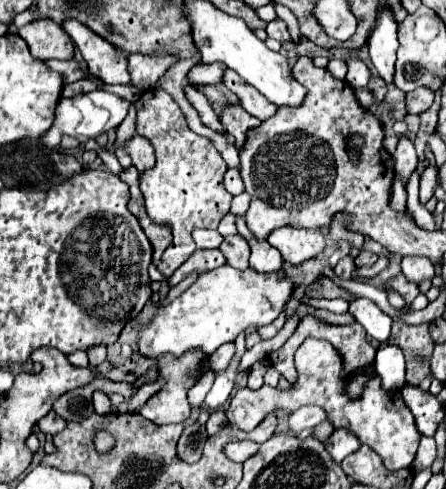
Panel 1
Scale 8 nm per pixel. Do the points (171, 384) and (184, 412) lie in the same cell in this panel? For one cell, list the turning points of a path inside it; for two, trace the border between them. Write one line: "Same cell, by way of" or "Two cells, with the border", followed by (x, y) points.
Same cell, by way of (172, 402)

